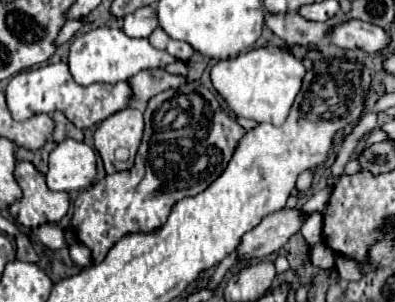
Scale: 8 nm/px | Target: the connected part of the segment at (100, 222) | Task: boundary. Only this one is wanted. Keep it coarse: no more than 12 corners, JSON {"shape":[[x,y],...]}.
{"shape":[[201,83],[149,99],[133,169],[75,199],[101,263],[223,173],[245,129]]}

